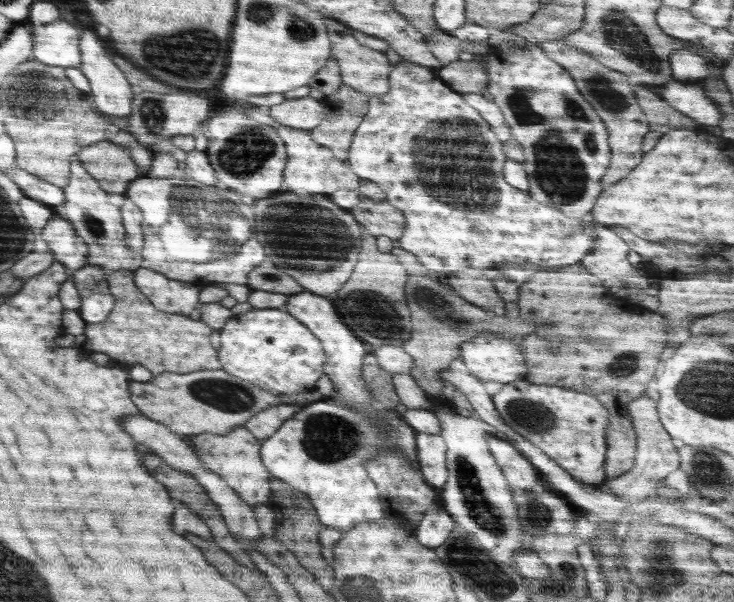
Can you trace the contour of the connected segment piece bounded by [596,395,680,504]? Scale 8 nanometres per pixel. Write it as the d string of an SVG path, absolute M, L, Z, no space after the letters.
M642 395L627 404L627 411L637 436L634 466L619 477L605 480L596 488L620 496L626 504L638 504L644 498L648 498L652 488L656 488L670 472L679 468L680 457L671 436L660 422L656 401Z

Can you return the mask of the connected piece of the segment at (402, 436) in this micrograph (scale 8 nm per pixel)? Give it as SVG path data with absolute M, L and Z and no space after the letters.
M324 398L322 401L304 405L296 414L285 420L276 432L261 441L260 456L264 466L272 477L283 480L293 488L309 496L314 505L319 521L324 527L340 530L350 530L352 526L368 520L376 520L385 516L384 506L380 504L380 494L376 490L375 482L368 478L369 474L364 464L373 460L372 456L380 454L388 448L395 448L409 458L411 466L417 466L417 431L392 411L385 416L385 421L373 421L359 413L356 409L338 402L336 398Z

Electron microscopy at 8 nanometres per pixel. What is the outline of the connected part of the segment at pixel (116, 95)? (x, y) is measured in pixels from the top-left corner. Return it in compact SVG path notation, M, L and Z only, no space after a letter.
M84 30L79 36L79 47L81 52L81 63L79 69L85 74L90 83L90 96L95 101L102 115L110 120L118 122L125 121L129 117L134 93L131 91L131 84L124 78L121 70L118 70L117 64L112 62L108 53L104 51L104 46L100 38L92 30Z

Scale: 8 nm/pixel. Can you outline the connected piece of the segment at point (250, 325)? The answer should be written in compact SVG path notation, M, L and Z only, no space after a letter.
M278 308L250 310L246 314L230 318L220 329L220 349L217 351L221 369L236 378L251 382L266 392L272 394L300 394L314 390L318 379L324 374L324 352L320 340L305 324L300 324L288 312Z

